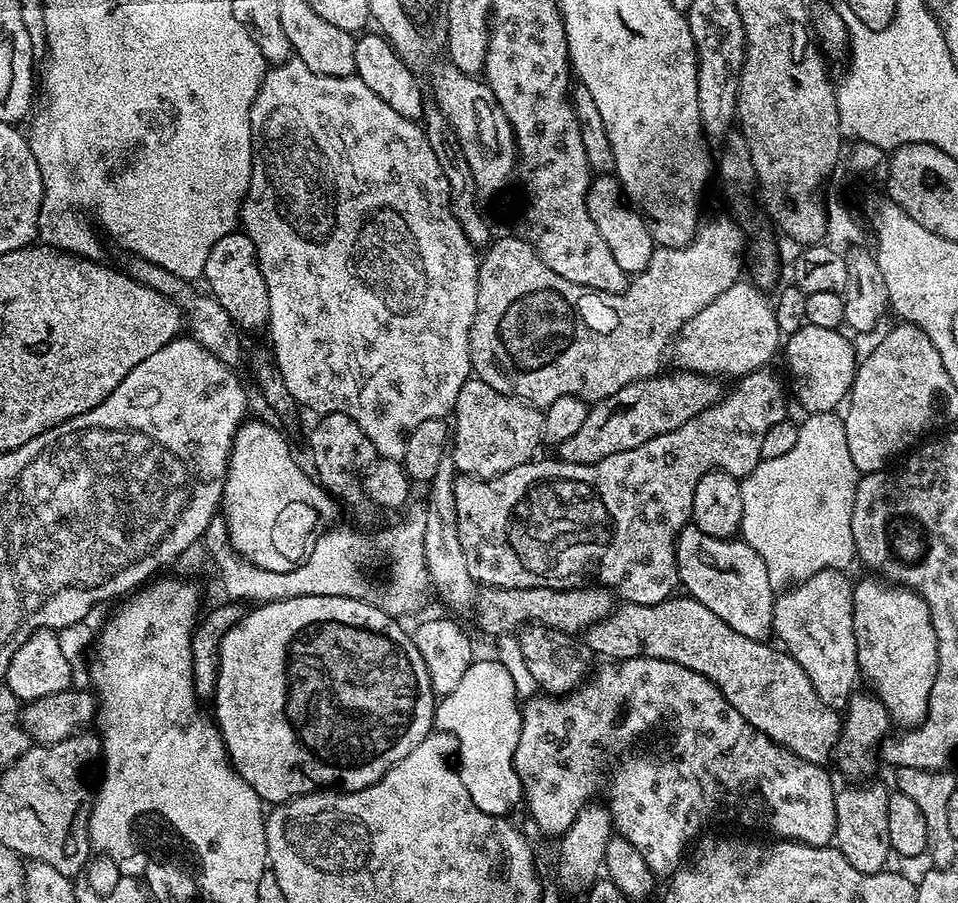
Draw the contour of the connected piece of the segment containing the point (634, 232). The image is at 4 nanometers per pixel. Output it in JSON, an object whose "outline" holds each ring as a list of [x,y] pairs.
{"outline":[[[600,174],[589,183],[586,206],[594,226],[598,226],[598,234],[602,234],[602,242],[610,246],[610,254],[614,254],[618,266],[622,266],[622,270],[629,274],[646,270],[654,247],[648,221],[626,199],[624,189],[615,175]]]}

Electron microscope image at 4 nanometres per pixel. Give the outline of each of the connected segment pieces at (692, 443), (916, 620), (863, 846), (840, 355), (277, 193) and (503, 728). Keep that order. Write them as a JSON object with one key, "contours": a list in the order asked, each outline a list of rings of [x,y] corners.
{"contours":[[[[769,370],[747,372],[739,377],[732,392],[725,391],[720,401],[690,418],[686,426],[678,426],[678,430],[670,430],[670,434],[658,434],[658,438],[650,438],[650,442],[642,442],[634,450],[622,450],[622,454],[610,454],[610,458],[602,458],[602,462],[593,464],[567,464],[565,460],[533,459],[522,466],[514,466],[514,470],[506,470],[502,474],[490,477],[489,480],[478,480],[474,476],[457,475],[454,482],[454,506],[458,516],[458,542],[462,542],[462,554],[466,554],[466,566],[477,585],[489,588],[579,588],[591,582],[611,590],[621,601],[629,604],[657,604],[667,600],[680,588],[680,575],[676,565],[676,539],[678,534],[689,527],[694,506],[694,490],[698,490],[698,482],[711,472],[725,472],[737,478],[749,476],[759,466],[762,454],[762,437],[766,430],[774,426],[774,422],[782,422],[789,415],[788,400],[784,397],[786,384]]],[[[868,574],[865,580],[857,579],[852,589],[852,617],[856,631],[856,662],[859,675],[868,679],[867,687],[887,706],[889,717],[895,723],[897,720],[900,724],[919,725],[928,712],[931,688],[936,681],[936,671],[940,665],[938,638],[926,602],[919,592],[911,588],[885,582],[875,575]]],[[[864,782],[859,786],[841,787],[836,793],[836,835],[834,846],[854,866],[854,870],[862,870],[862,874],[874,874],[885,871],[888,856],[893,855],[890,846],[890,833],[886,806],[889,789],[880,784]]],[[[805,323],[804,326],[792,336],[787,337],[786,343],[783,345],[782,352],[785,352],[788,355],[788,368],[792,371],[792,384],[790,380],[790,388],[796,391],[796,400],[801,404],[805,409],[803,410],[805,413],[811,414],[813,412],[836,412],[839,409],[839,404],[843,405],[845,401],[849,399],[850,393],[852,391],[852,383],[854,382],[854,378],[856,377],[856,369],[858,367],[858,361],[855,356],[855,350],[853,348],[853,341],[849,339],[847,336],[844,337],[845,333],[840,330],[822,330],[822,326],[814,326],[810,323]]],[[[289,58],[280,64],[271,65],[265,71],[264,80],[260,83],[258,94],[250,106],[250,126],[252,127],[252,173],[248,183],[248,194],[245,196],[242,205],[242,228],[256,244],[256,257],[260,263],[262,278],[266,278],[266,290],[270,294],[270,318],[268,319],[266,332],[267,335],[272,335],[270,351],[276,357],[278,370],[282,370],[282,379],[286,382],[286,390],[290,390],[290,394],[297,402],[303,401],[303,396],[316,396],[316,404],[321,408],[319,410],[321,413],[341,412],[350,418],[354,418],[354,422],[358,422],[358,426],[362,426],[366,438],[370,438],[370,442],[375,446],[377,457],[403,461],[406,454],[406,438],[414,430],[414,426],[418,426],[435,416],[447,417],[455,409],[458,390],[462,390],[462,386],[473,375],[470,338],[468,335],[472,329],[476,303],[478,302],[480,266],[477,249],[468,241],[462,226],[458,226],[458,218],[454,218],[454,214],[450,210],[446,174],[442,174],[442,166],[438,166],[438,158],[434,158],[434,150],[430,150],[430,142],[426,142],[424,129],[417,121],[402,118],[402,114],[395,112],[391,106],[386,106],[386,102],[382,102],[382,98],[378,98],[378,94],[374,94],[374,90],[370,90],[370,86],[366,86],[366,82],[362,82],[355,74],[350,76],[318,74],[314,70],[310,70],[310,66],[306,66],[306,62],[295,58]]],[[[480,658],[473,659],[469,669],[462,675],[461,681],[454,686],[454,690],[439,697],[434,721],[435,727],[439,729],[439,731],[449,732],[456,736],[458,757],[460,756],[460,764],[458,760],[458,771],[462,778],[462,786],[466,786],[466,794],[470,794],[470,802],[474,802],[474,806],[478,806],[478,810],[483,810],[485,814],[494,814],[495,816],[508,818],[513,815],[511,812],[514,811],[516,807],[521,807],[524,799],[524,787],[522,786],[520,775],[516,769],[516,747],[518,746],[518,738],[522,734],[523,721],[522,700],[520,696],[517,695],[514,681],[510,678],[510,673],[506,670],[506,667],[502,666],[496,658],[490,658],[490,660],[480,660]]]]}

